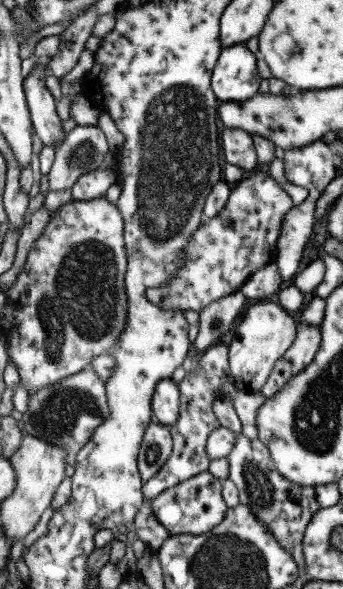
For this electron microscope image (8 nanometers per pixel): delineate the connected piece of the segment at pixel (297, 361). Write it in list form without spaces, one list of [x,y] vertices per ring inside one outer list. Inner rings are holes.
[[[297,322],[296,332],[293,343],[275,361],[265,384],[259,390],[265,398],[273,396],[287,379],[301,372],[317,353],[320,344],[320,329]]]

